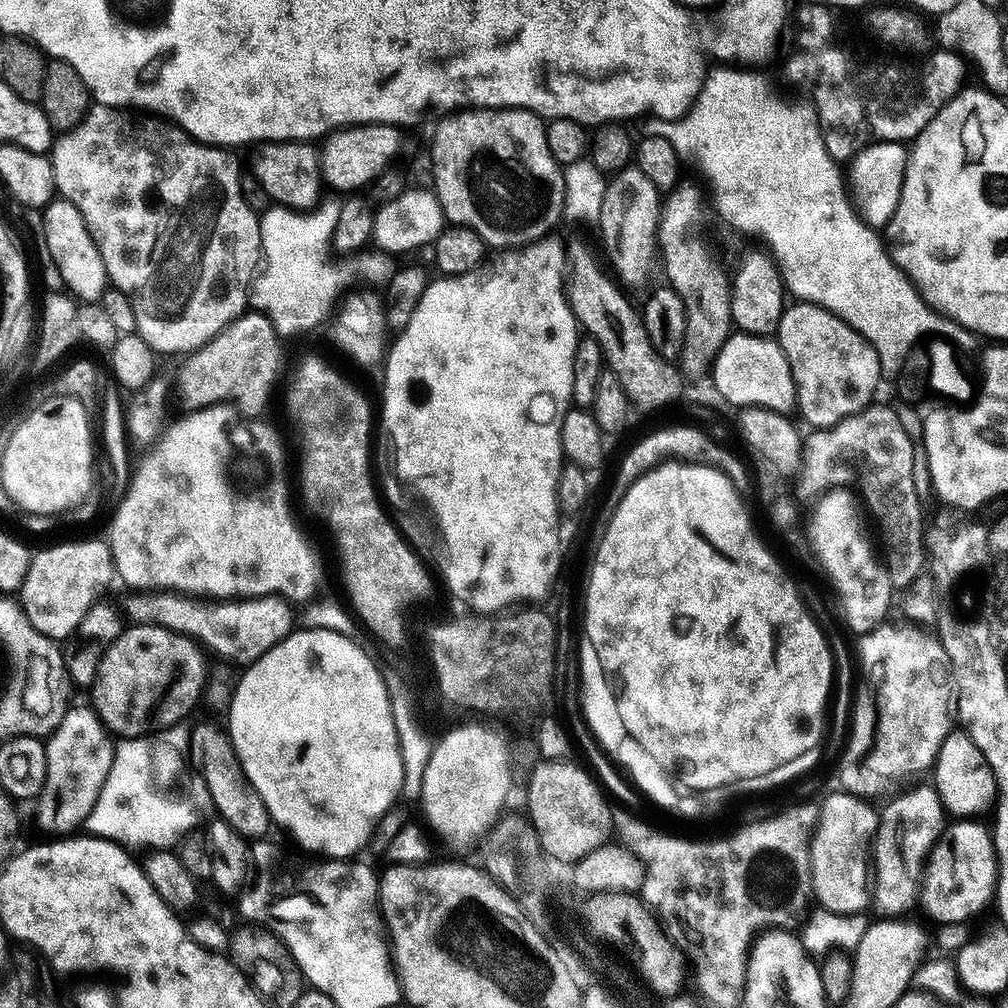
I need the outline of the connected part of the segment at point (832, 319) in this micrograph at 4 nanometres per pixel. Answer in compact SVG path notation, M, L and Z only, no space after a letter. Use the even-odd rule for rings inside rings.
M792 302L781 314L780 324L774 336L790 362L790 370L796 387L796 408L801 418L806 423L812 424L808 426L813 429L832 428L839 420L845 420L846 417L861 412L863 408L873 403L872 395L875 394L880 380L882 381L880 356L874 350L874 346L870 346L870 342L866 342L862 334L854 331L842 318L820 308L817 304Z

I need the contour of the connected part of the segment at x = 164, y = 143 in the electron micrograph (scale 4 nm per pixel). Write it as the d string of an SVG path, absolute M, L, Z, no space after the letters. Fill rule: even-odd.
M93 103L84 115L73 123L71 128L61 131L55 137L50 149L56 192L68 204L72 203L80 211L80 216L84 219L85 226L88 227L85 228L87 235L92 237L98 254L106 266L111 287L126 294L136 315L136 320L144 320L144 324L152 324L152 328L156 328L156 324L160 324L160 328L164 328L164 321L174 324L177 318L183 316L185 311L191 308L203 309L200 300L204 300L204 296L208 296L208 288L212 288L212 280L216 280L216 276L220 276L220 268L224 268L224 264L228 264L228 252L232 252L232 244L244 244L244 240L248 240L248 236L256 236L256 233L260 231L258 212L255 212L244 201L247 199L245 193L240 190L240 177L237 169L232 169L232 164L224 152L227 151L223 147L192 139L183 128L167 119L157 118L152 114L137 114L132 110L112 108L108 104L98 103Z

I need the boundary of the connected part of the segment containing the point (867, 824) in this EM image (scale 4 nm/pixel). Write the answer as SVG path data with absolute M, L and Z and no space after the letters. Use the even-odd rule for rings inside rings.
M835 790L820 804L820 821L812 836L812 895L823 911L855 916L870 904L870 849L878 812L869 801Z

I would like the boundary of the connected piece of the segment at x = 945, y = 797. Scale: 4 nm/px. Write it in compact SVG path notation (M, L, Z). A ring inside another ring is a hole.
M953 730L942 742L942 746L936 755L934 773L936 772L936 781L934 787L945 809L949 813L953 812L956 818L976 818L993 807L996 798L996 783L994 774L982 758L982 750L974 746L974 742L968 733L963 730Z

